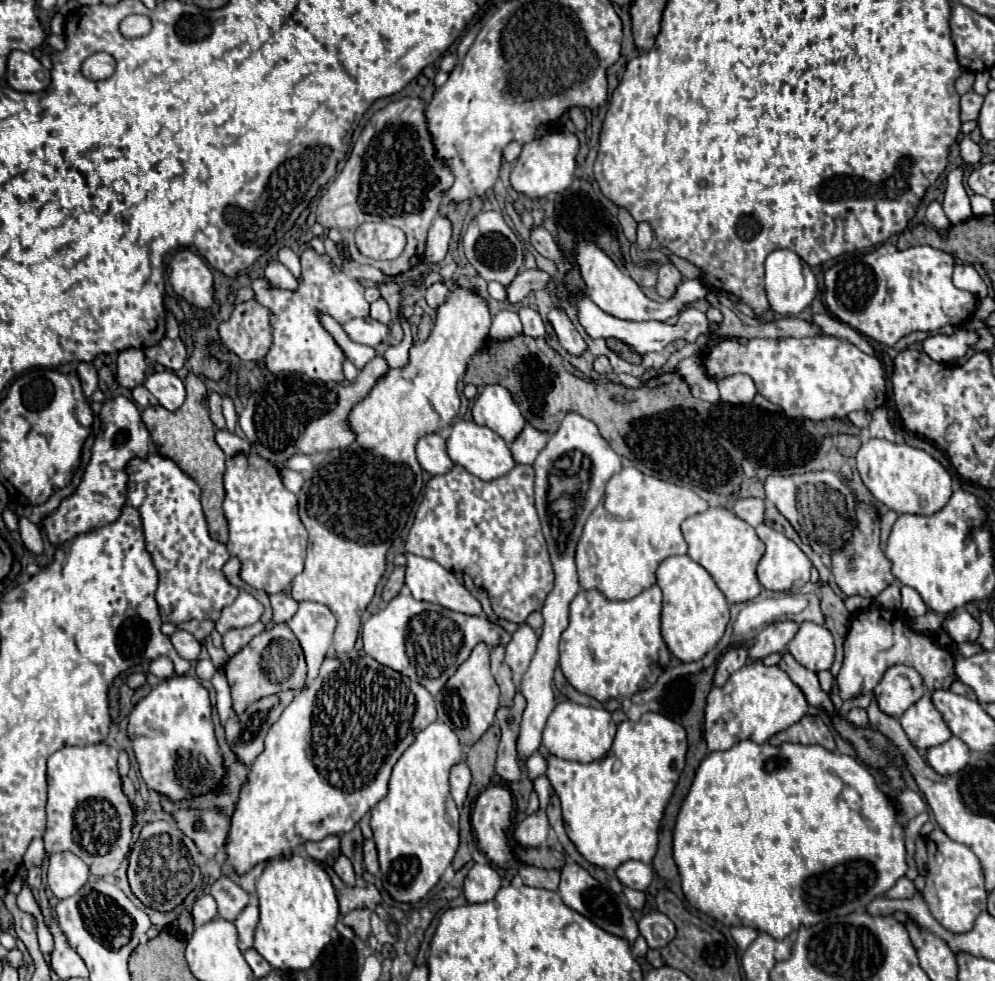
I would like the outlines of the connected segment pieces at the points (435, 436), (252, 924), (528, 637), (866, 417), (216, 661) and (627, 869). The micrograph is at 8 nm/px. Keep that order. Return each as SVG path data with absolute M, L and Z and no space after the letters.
M447 429L425 435L417 443L417 459L421 467L431 475L443 475L453 467L453 461L445 451L445 439L447 439Z
M247 905L235 919L235 927L239 931L239 949L247 951L253 947L253 931L259 921L259 907L257 905Z
M529 625L519 627L513 633L513 639L505 647L505 663L515 675L523 675L531 663L531 657L537 649L537 635Z
M853 411L853 413L847 415L847 419L853 425L857 425L859 429L863 429L863 427L867 427L871 423L871 413L867 413L867 411Z
M211 638L206 639L206 648L211 657L211 660L216 668L222 668L228 662L229 656L226 654L224 649L217 648L212 644Z
M627 861L617 869L617 877L625 887L645 891L653 881L653 869L651 865L645 865L641 861Z

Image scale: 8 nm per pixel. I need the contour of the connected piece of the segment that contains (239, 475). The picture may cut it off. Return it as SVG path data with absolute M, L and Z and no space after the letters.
M249 453L249 455L235 455L227 459L227 471L225 471L225 517L229 521L229 541L227 549L231 555L239 557L243 567L241 567L241 579L247 581L249 585L271 593L285 591L291 581L303 571L303 561L305 561L305 549L307 549L307 529L299 519L297 513L297 497L285 489L281 481L281 473L265 459Z

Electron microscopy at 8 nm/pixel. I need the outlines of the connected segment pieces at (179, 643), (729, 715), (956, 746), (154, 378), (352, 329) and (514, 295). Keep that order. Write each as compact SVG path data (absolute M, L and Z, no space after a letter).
M175 631L171 635L171 643L177 649L177 653L187 661L195 661L201 653L201 643L189 631Z
M761 661L749 663L735 671L723 687L713 687L705 707L705 741L709 751L727 751L737 741L749 739L765 743L775 733L791 727L807 713L803 691L779 667L767 667Z
M951 737L949 741L935 745L927 751L927 761L929 765L939 773L939 775L955 775L967 765L969 759L969 747L957 737Z
M173 371L153 373L147 377L145 387L169 411L177 411L185 403L185 385Z
M371 317L365 319L351 319L349 323L343 325L343 329L349 333L349 337L357 343L365 343L369 347L377 347L379 343L387 341L391 331L387 325L379 323L379 321L371 321Z
M525 269L523 273L517 275L517 279L507 287L507 301L509 303L519 303L523 301L531 291L547 289L549 281L553 277L541 269Z

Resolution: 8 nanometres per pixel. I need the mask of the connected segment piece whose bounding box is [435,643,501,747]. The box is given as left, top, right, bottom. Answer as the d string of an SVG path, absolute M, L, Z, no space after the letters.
M479 643L469 659L455 671L455 675L449 677L445 687L435 695L435 707L439 721L449 725L459 743L463 747L471 747L495 721L495 713L499 709L499 687L497 681L491 675L489 669L489 647L485 643Z

